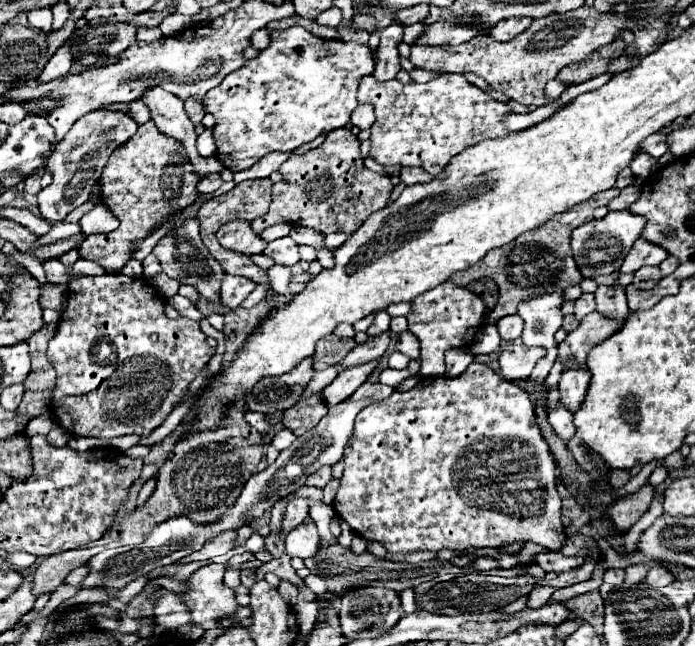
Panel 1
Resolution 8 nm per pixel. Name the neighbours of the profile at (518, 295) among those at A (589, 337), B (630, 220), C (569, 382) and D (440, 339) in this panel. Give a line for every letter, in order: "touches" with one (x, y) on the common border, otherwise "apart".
A: apart
B: touches (571, 250)
C: apart
D: touches (457, 284)

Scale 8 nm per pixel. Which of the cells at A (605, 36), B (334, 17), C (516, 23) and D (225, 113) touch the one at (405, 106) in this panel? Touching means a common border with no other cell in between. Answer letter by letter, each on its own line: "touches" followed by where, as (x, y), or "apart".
A: touches (452, 72)
B: apart
C: apart
D: touches (358, 86)

